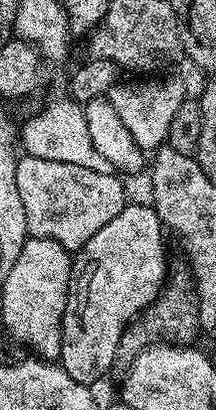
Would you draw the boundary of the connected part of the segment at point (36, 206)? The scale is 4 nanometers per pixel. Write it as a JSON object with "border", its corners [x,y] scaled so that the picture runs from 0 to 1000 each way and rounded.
{"border":[[[106,383],[74,410],[74,459],[93,459],[93,488],[111,488],[120,559],[144,580],[259,585],[301,610],[356,615],[380,607],[500,537],[593,500],[583,463],[565,456],[569,437],[542,422],[486,424],[426,420],[426,410],[370,410],[370,400],[296,400],[278,390],[185,390]]]}

